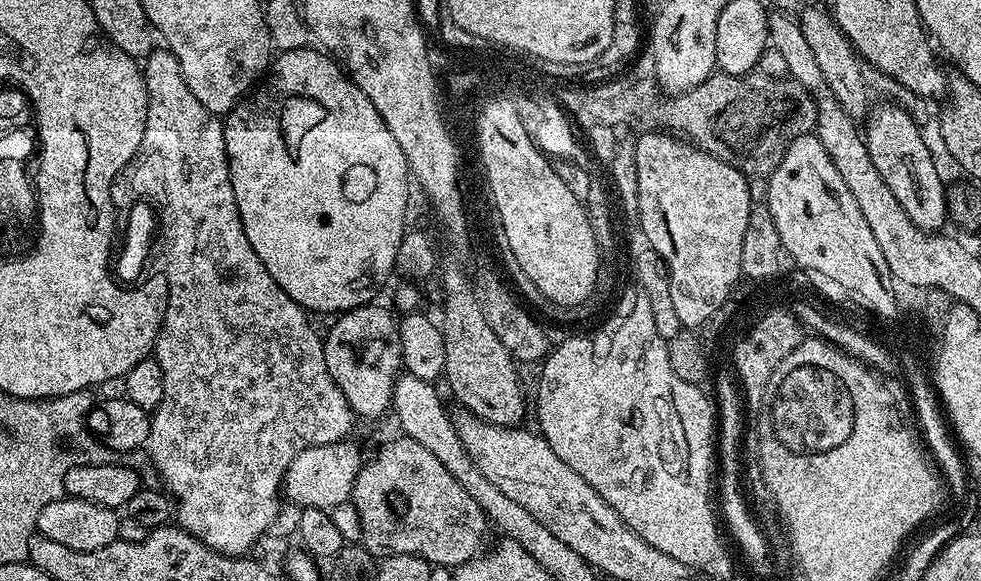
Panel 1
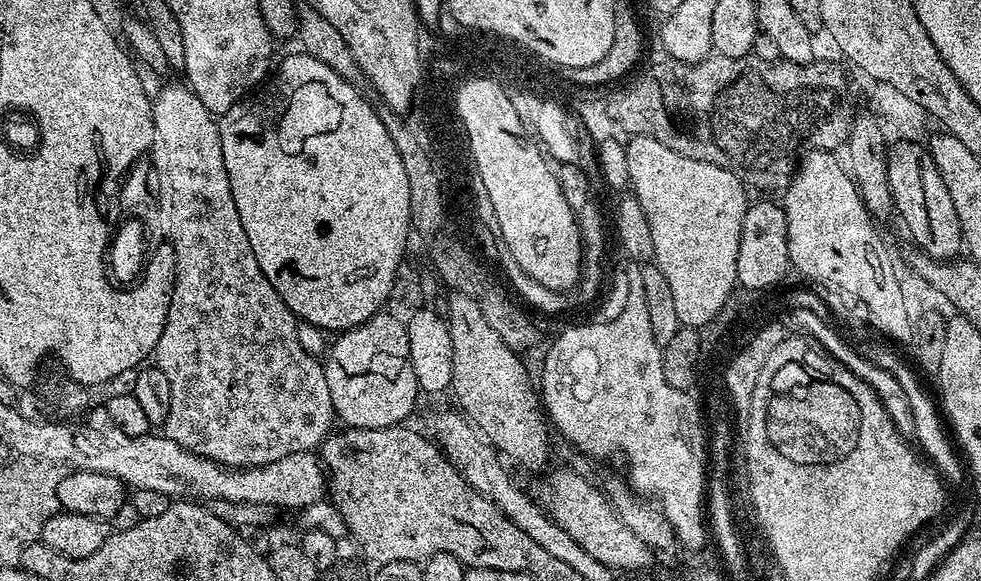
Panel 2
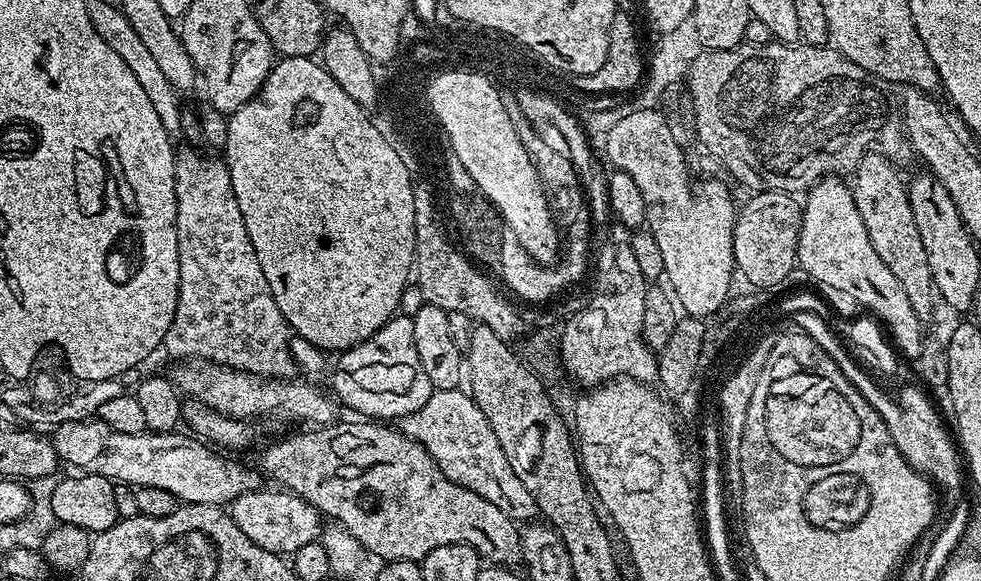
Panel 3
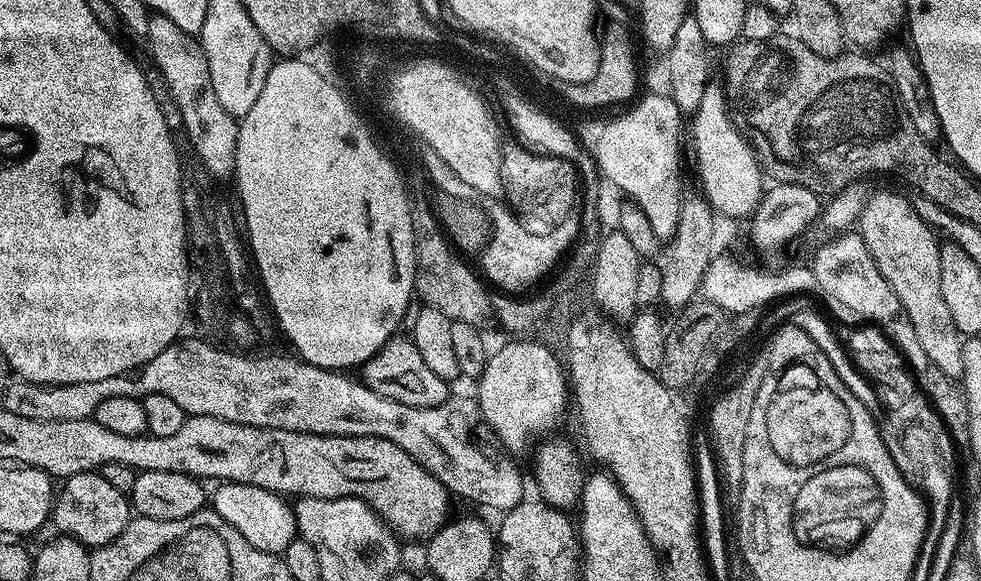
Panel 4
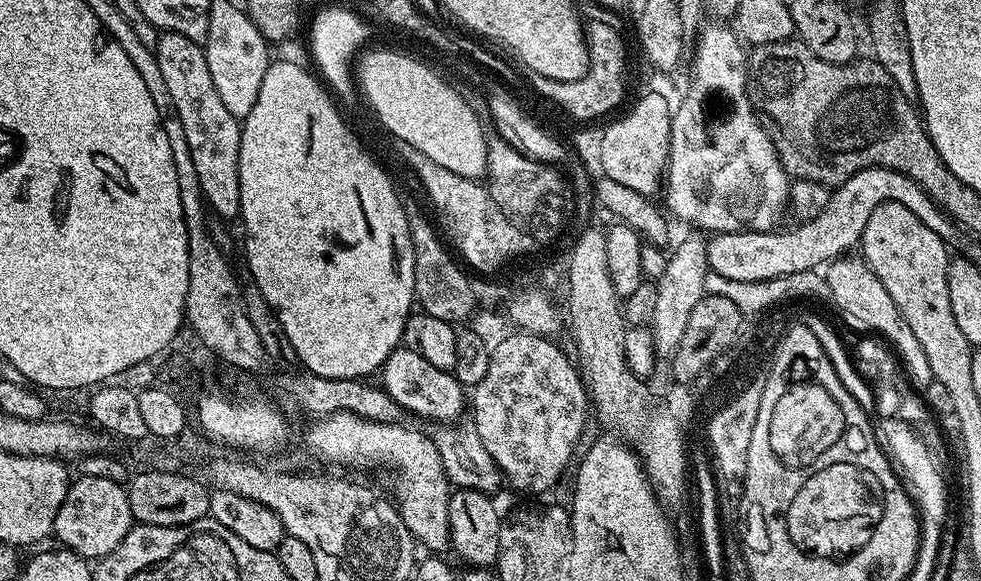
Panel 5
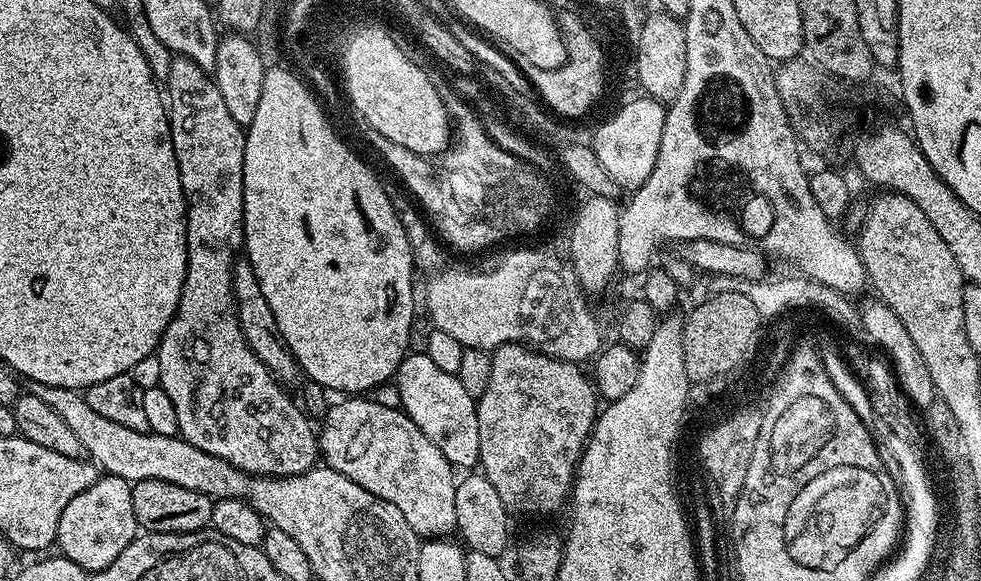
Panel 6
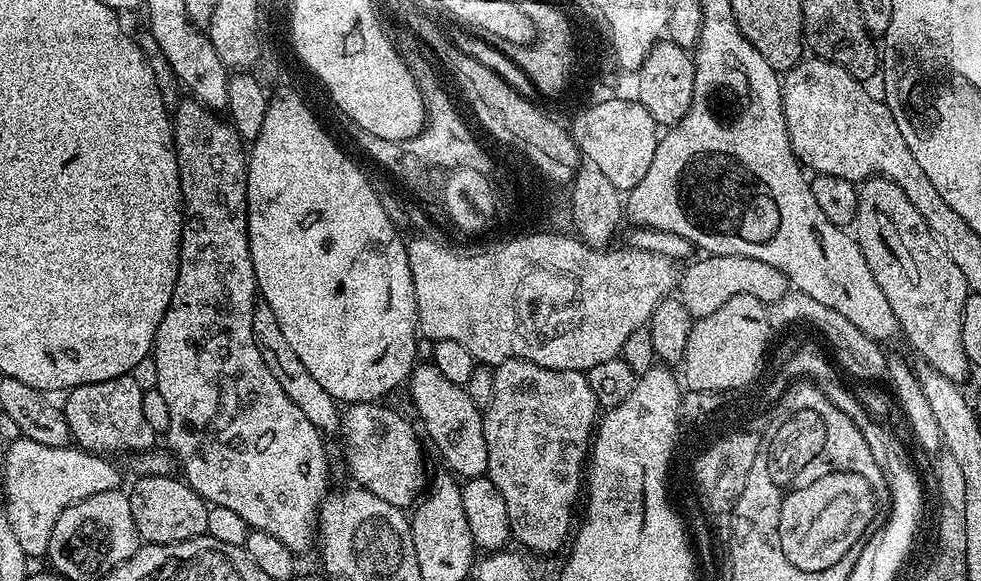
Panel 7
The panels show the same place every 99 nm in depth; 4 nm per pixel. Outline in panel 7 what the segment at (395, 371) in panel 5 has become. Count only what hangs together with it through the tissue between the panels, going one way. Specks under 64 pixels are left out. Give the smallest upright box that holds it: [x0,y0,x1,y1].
[406,362,488,478]

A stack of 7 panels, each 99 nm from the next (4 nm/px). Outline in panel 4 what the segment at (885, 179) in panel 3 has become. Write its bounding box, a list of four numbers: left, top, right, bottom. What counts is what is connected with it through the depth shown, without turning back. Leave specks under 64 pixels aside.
[858,192,965,378]

